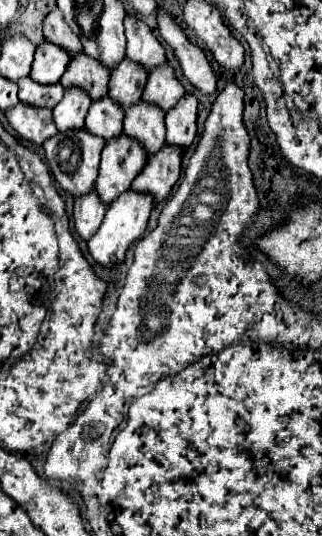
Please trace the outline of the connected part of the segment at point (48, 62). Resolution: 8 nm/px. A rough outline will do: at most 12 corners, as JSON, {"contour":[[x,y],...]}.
{"contour":[[45,40],[35,50],[31,78],[55,84],[71,56]]}

